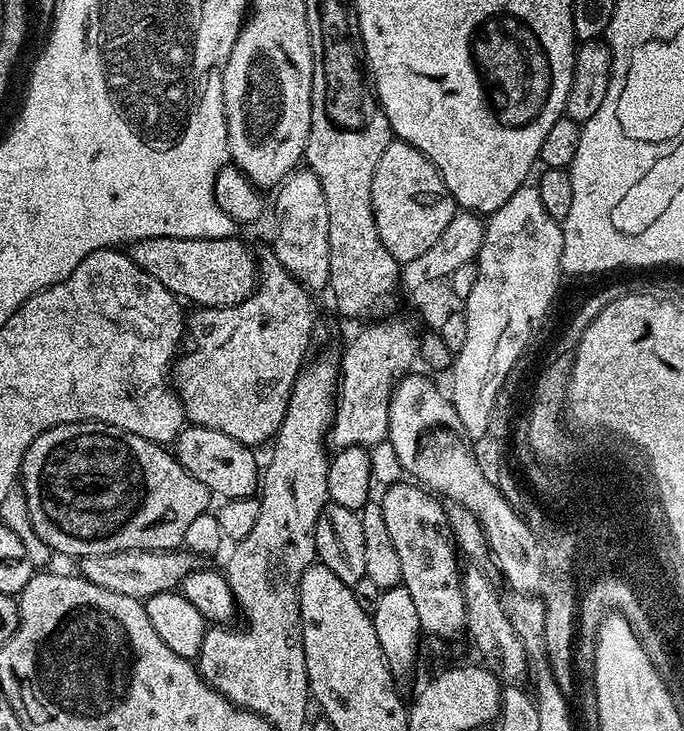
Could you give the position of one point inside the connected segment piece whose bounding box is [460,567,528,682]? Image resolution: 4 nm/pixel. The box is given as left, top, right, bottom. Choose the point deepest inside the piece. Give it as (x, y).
(490, 627)

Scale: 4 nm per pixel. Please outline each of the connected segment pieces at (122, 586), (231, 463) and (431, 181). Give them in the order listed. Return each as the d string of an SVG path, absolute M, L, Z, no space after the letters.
M126 550L114 554L98 554L97 556L79 557L79 575L89 580L94 586L102 586L102 590L114 590L114 594L126 594L126 598L138 601L149 600L159 592L170 592L179 589L184 579L196 571L198 560L187 550L171 552L151 552L150 550Z
M197 424L185 427L174 445L176 461L187 472L194 474L194 478L198 478L198 482L205 484L209 492L224 500L257 495L258 485L262 480L262 468L261 465L256 465L256 456L252 452L255 451L249 445L238 442L238 438L230 438L230 434L222 434L222 430L210 430L206 426Z
M397 139L389 142L382 158L378 158L372 183L372 205L378 238L382 238L382 246L390 250L401 266L430 250L458 211L456 200L450 190L446 190L446 182L437 168L417 148Z

